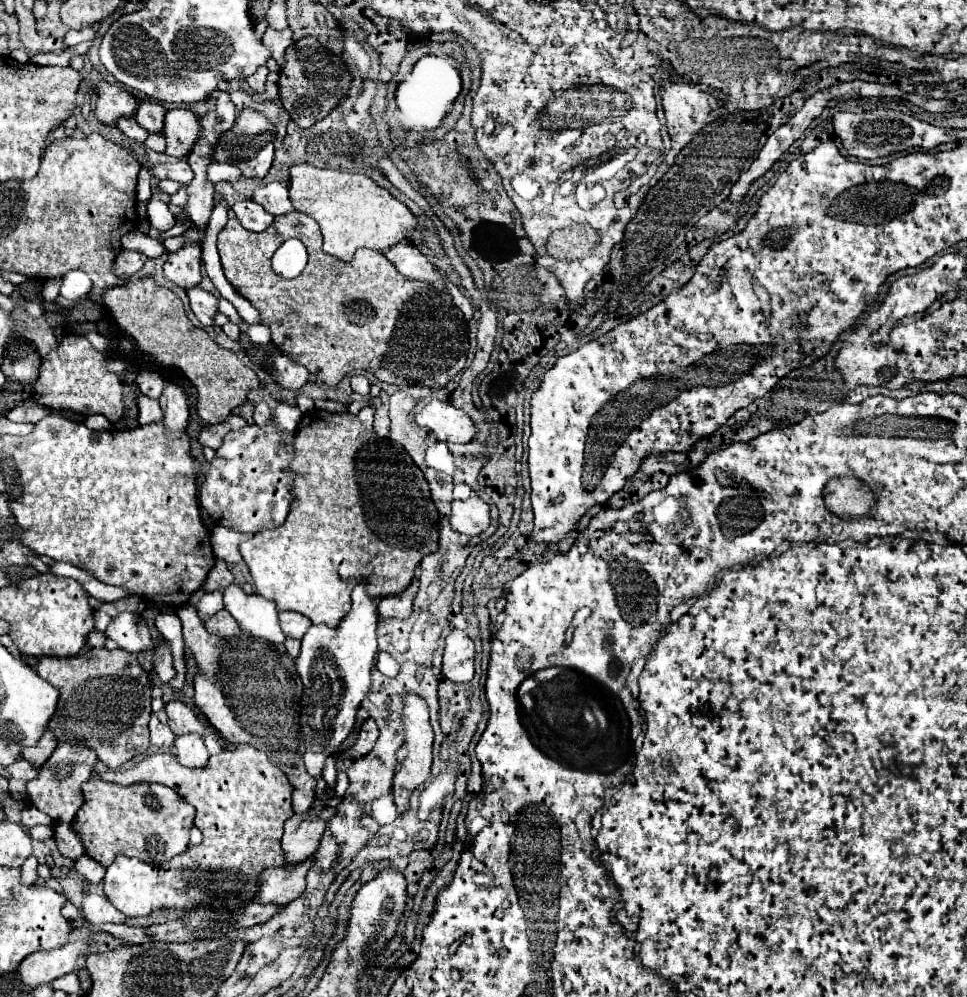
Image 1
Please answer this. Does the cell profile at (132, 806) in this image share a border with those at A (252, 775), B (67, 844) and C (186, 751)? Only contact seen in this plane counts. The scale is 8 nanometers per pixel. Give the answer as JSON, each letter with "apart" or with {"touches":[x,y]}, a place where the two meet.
{"A":{"touches":[149,783]},"B":{"touches":[78,836]},"C":"apart"}

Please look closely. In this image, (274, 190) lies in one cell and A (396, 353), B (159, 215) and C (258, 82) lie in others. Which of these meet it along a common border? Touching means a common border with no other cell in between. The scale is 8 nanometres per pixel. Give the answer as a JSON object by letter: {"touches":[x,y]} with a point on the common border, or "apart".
{"A":{"touches":[284,213]},"B":"apart","C":"apart"}

